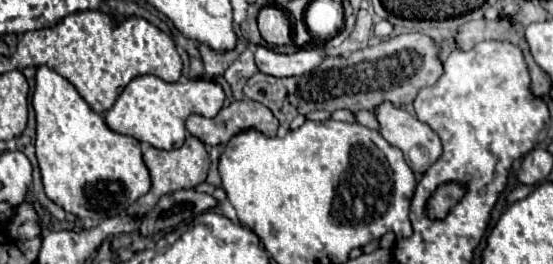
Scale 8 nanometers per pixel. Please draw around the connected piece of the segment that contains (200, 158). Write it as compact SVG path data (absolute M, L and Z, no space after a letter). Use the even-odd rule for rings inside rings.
M187 136L185 144L181 148L169 150L169 152L157 150L153 146L145 146L143 148L143 160L151 172L151 190L127 208L127 214L133 218L143 218L147 212L151 212L151 208L155 208L159 198L165 194L171 194L171 192L183 190L183 188L199 186L201 182L205 182L207 172L209 172L209 154L207 154L205 146L201 144L201 140L195 136ZM201 170L203 170L203 178L201 178Z

